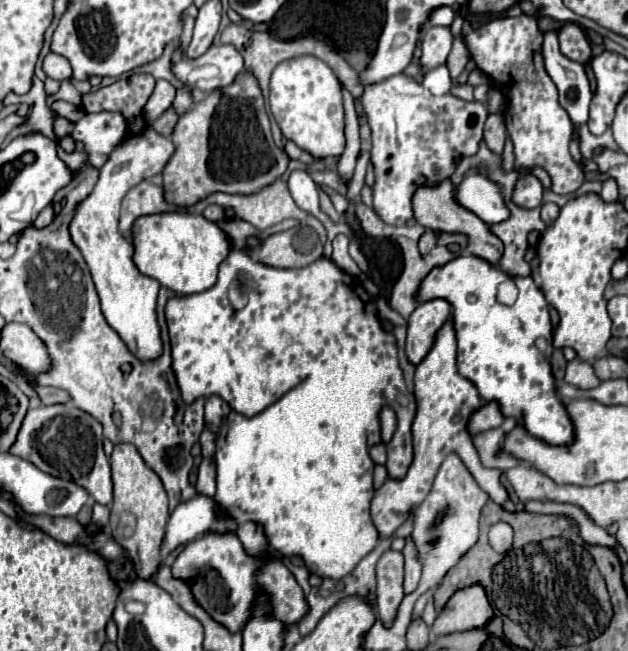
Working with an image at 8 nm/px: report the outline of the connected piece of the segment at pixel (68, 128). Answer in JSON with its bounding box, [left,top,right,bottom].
[54,116,74,140]

